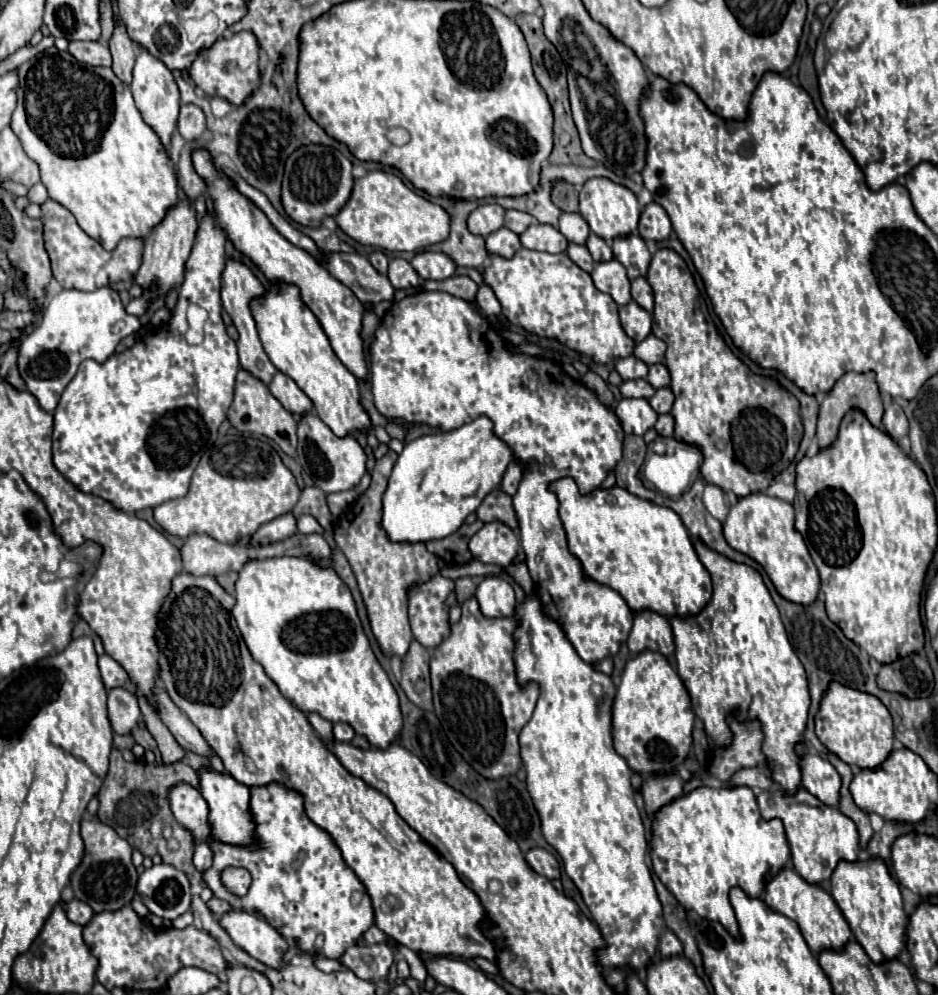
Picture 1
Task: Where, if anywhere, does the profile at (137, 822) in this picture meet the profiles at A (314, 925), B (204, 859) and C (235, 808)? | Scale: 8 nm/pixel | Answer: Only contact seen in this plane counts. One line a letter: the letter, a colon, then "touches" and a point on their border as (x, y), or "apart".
A: touches (171, 809)
B: touches (191, 856)
C: touches (196, 780)

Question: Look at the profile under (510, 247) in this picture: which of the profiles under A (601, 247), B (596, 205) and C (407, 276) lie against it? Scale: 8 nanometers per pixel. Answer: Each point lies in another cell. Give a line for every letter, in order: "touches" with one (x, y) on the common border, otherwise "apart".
A: apart
B: apart
C: apart

